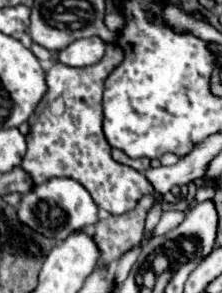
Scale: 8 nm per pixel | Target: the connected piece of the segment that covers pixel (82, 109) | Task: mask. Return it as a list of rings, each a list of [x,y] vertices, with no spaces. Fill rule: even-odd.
[[[55,63],[47,71],[47,93],[35,113],[29,117],[27,153],[21,167],[31,173],[35,183],[43,183],[51,177],[69,177],[81,183],[93,197],[93,201],[113,213],[121,215],[131,211],[143,195],[155,193],[147,177],[133,167],[117,163],[111,157],[111,145],[107,143],[101,121],[103,121],[103,83],[115,67],[69,67]],[[63,97],[61,115],[51,113],[47,103]]]

